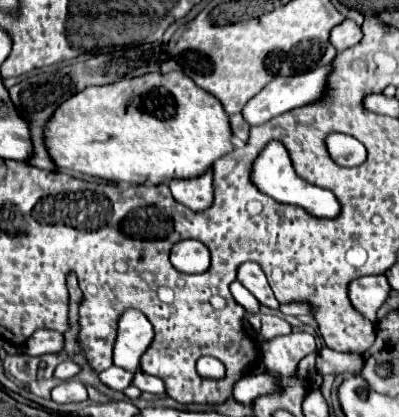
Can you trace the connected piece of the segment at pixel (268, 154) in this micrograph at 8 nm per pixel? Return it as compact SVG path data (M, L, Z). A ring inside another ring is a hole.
M270 142L262 154L256 158L256 164L252 168L252 180L254 184L268 196L272 196L274 200L278 202L284 202L284 204L296 204L296 206L302 206L304 210L308 210L312 216L318 216L318 218L334 218L338 212L340 212L340 204L338 200L334 198L334 194L330 190L324 190L324 188L316 188L308 182L304 182L292 168L292 162L288 158L288 152L282 148L280 142Z

